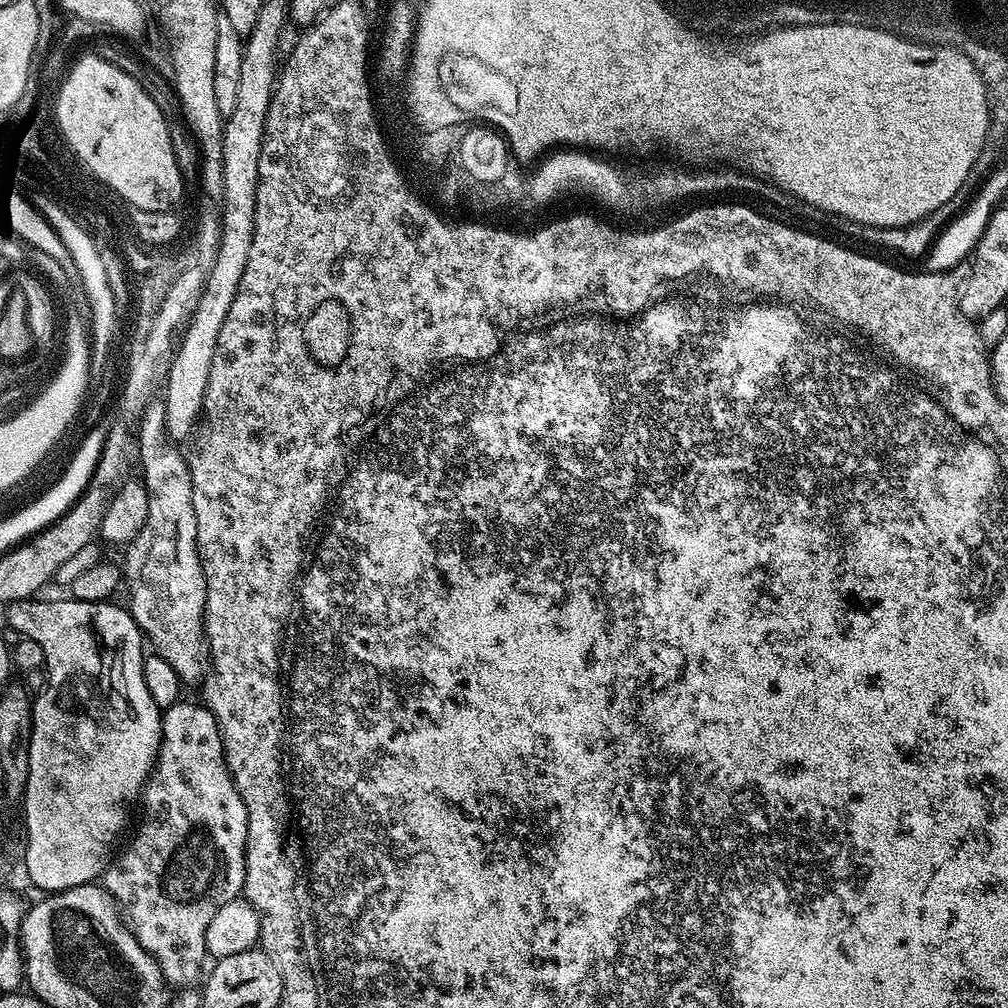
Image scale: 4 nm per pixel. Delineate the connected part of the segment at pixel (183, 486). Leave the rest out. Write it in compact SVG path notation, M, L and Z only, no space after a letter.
M152 408L148 420L139 417L138 468L144 471L142 483L149 496L149 510L145 525L127 545L128 557L122 563L122 572L132 581L128 584L127 607L134 622L140 627L143 639L153 644L155 655L166 658L170 666L180 675L181 681L199 681L206 672L206 637L204 634L204 603L206 602L206 582L200 566L200 552L196 549L196 523L194 522L194 494L190 482L190 470L183 451L166 443L164 430L164 408Z

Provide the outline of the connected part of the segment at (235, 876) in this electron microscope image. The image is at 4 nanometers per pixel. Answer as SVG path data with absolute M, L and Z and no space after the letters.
M177 702L163 709L160 722L160 749L156 754L156 763L148 773L148 781L144 784L142 793L144 813L140 816L140 825L137 826L132 841L125 846L124 853L120 857L117 855L102 873L102 887L115 901L117 909L122 913L124 924L137 942L156 960L156 965L160 967L160 973L163 974L165 981L169 985L178 984L176 986L192 986L201 979L200 967L203 966L204 960L206 961L206 926L210 926L210 918L214 918L214 914L218 914L218 910L222 910L226 902L237 899L244 891L244 847L248 837L248 815L236 784L232 781L228 764L224 761L220 727L216 725L214 714L203 703L184 703Z

